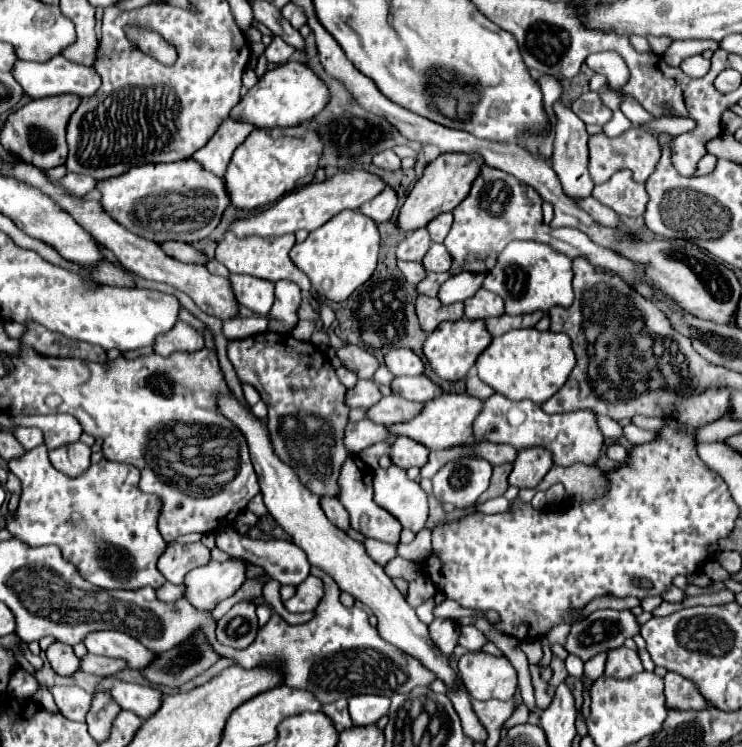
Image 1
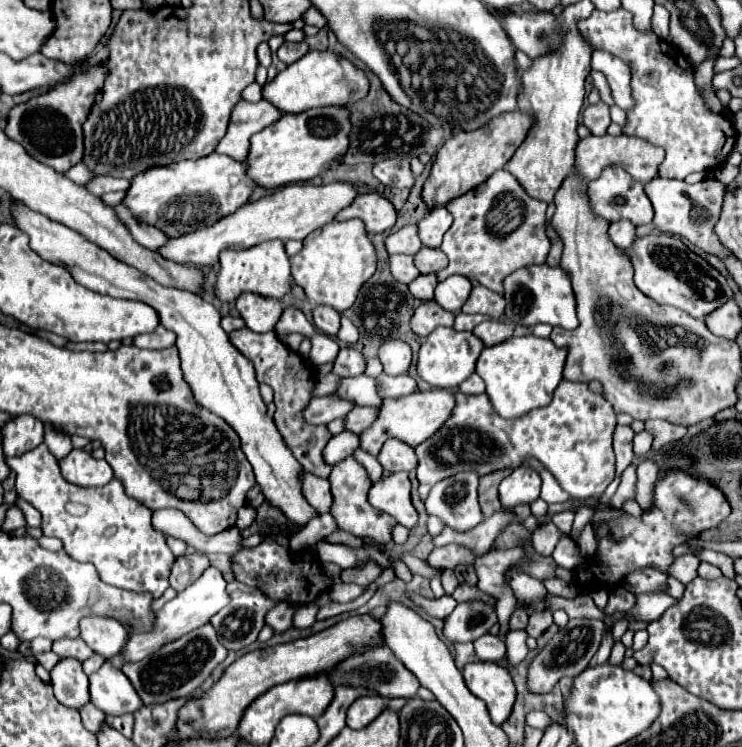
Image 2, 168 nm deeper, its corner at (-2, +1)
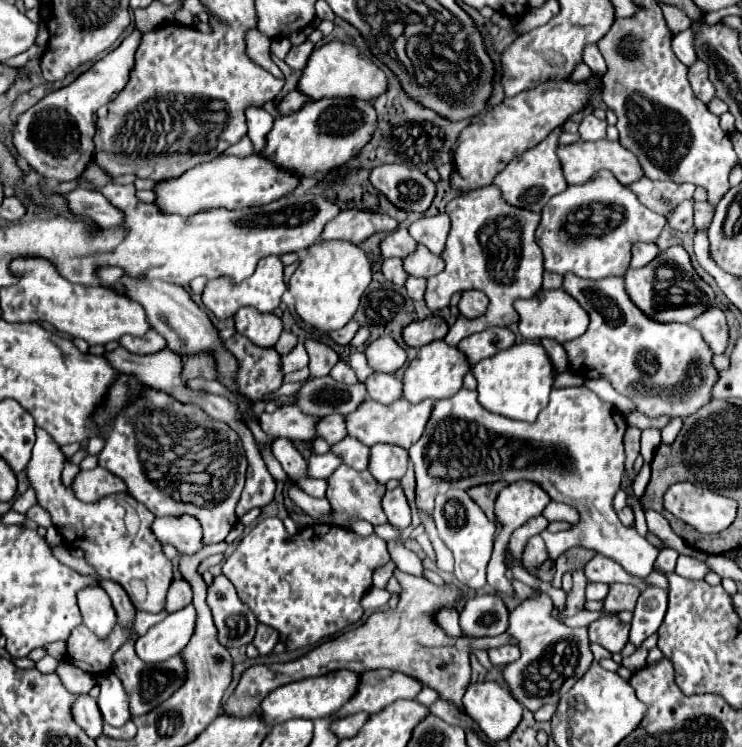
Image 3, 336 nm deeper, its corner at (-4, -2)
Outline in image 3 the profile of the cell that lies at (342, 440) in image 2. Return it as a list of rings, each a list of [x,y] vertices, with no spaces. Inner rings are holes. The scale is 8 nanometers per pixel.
[[[327,452],[323,456],[311,456],[309,464],[307,464],[307,476],[311,478],[329,478],[335,468],[341,464],[339,456]]]

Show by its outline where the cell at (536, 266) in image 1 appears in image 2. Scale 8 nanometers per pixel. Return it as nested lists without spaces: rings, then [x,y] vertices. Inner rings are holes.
[[[547,263],[529,265],[527,269],[517,269],[503,281],[503,297],[505,297],[505,317],[513,323],[533,327],[537,323],[547,323],[553,327],[575,329],[579,325],[575,315],[575,297],[569,285],[569,277],[557,265],[551,267]]]

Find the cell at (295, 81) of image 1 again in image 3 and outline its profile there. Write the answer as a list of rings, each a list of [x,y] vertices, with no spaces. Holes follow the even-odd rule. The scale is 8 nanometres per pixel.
[[[329,42],[313,50],[299,80],[299,90],[311,96],[311,100],[319,100],[323,96],[355,96],[361,100],[373,100],[387,90],[387,76],[373,60],[367,56],[363,58],[355,44]]]

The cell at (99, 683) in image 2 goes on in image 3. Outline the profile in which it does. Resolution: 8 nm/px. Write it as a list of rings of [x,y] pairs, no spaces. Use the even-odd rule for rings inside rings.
[[[109,672],[107,676],[99,676],[97,682],[101,688],[99,710],[103,714],[103,720],[111,726],[123,726],[127,720],[131,720],[131,714],[129,714],[129,700],[121,680]]]

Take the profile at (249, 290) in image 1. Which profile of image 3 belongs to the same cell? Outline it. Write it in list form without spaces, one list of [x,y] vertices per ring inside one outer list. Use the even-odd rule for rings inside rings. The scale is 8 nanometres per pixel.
[[[241,308],[233,320],[235,330],[261,348],[273,348],[283,330],[283,322],[279,316],[261,314],[255,308]]]

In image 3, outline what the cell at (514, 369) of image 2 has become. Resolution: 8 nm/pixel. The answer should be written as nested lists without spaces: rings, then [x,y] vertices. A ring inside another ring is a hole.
[[[519,342],[509,350],[503,350],[491,358],[477,362],[471,372],[477,378],[477,400],[485,410],[523,422],[537,420],[539,412],[549,402],[551,384],[555,378],[555,368],[547,352],[535,342]]]

